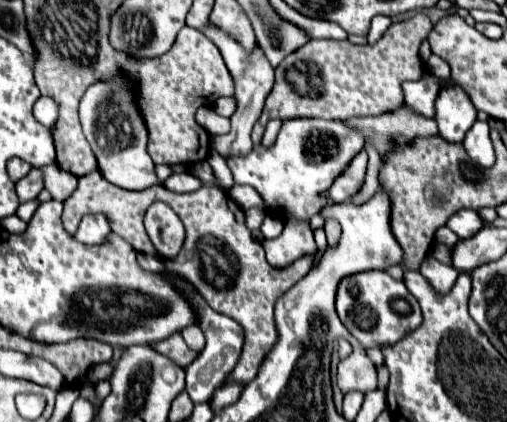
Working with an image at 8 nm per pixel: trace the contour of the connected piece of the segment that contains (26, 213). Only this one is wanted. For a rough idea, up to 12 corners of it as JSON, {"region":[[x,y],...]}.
{"region":[[30,200],[20,204],[18,216],[28,222],[40,200]]}

